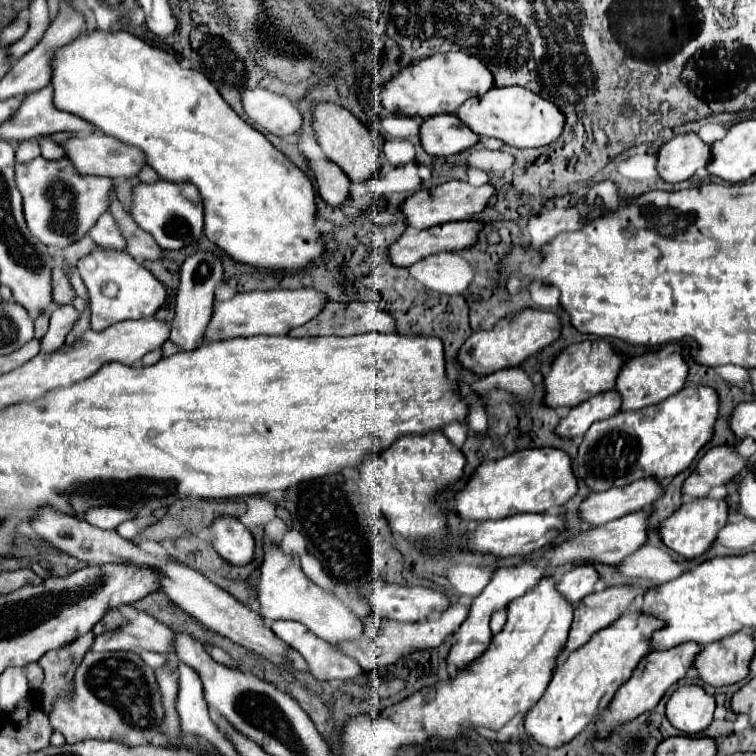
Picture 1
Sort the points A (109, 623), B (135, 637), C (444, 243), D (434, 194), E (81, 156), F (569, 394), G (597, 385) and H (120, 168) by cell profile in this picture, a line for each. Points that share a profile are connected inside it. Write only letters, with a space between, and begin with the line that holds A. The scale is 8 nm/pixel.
A
B
C
D
E H
F G

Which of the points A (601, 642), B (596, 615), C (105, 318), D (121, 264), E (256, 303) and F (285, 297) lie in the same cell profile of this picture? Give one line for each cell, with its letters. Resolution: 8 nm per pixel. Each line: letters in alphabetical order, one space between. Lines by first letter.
A
B
C D
E F

